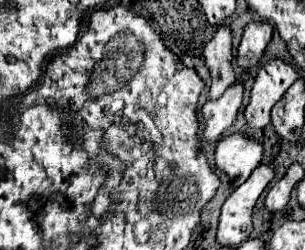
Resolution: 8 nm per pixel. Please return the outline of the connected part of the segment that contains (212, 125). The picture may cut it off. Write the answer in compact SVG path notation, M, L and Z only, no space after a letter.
M233 84L227 88L227 92L221 98L205 102L205 106L201 108L201 116L205 120L205 130L201 134L201 140L217 142L221 138L223 130L227 130L235 122L241 102L243 102L241 84Z

